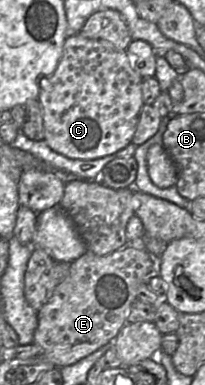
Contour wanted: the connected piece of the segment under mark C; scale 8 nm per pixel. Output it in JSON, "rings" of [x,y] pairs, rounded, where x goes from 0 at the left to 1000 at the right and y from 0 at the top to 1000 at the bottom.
{"rings":[[[390,86],[327,96],[307,117],[302,145],[263,187],[195,213],[195,242],[185,260],[205,275],[215,364],[234,379],[268,395],[351,413],[454,416],[551,400],[644,369],[654,345],[678,314],[688,281],[698,278],[698,255],[688,221],[702,203],[663,190],[620,148],[615,130],[571,127],[541,109],[507,101],[439,101],[405,96]]]}

